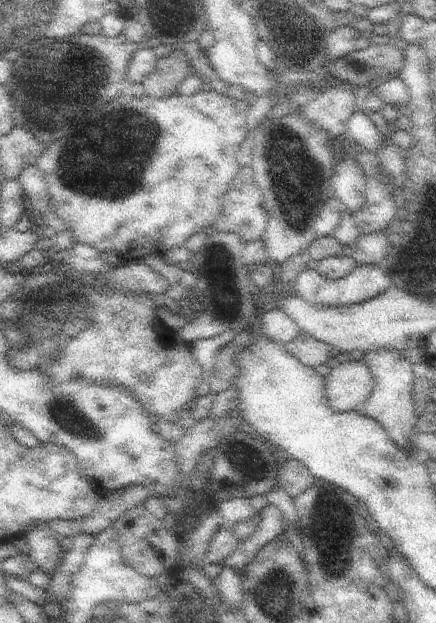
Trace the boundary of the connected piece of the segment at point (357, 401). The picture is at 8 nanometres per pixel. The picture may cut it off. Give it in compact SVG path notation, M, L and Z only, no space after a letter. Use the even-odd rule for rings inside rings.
M343 362L325 376L325 396L335 412L361 412L371 396L373 376L365 362Z

